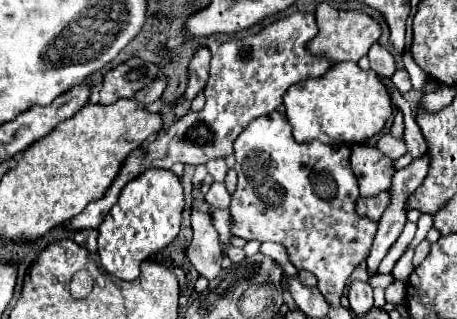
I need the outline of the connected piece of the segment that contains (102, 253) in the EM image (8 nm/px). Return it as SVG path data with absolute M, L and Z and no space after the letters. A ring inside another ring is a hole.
M149 169L137 175L133 181L129 181L119 195L119 201L113 205L113 209L107 213L103 223L99 225L99 259L103 269L121 279L121 281L133 281L139 275L139 265L141 261L149 259L149 255L165 249L167 245L173 243L181 229L181 219L183 219L183 207L185 207L185 195L183 195L183 185L181 179L167 169Z

